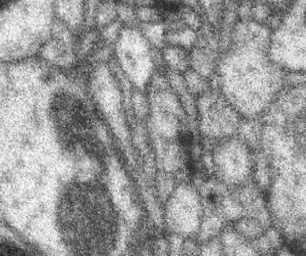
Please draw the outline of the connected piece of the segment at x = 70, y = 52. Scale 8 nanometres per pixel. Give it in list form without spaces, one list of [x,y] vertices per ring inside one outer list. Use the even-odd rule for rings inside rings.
[[[55,18],[52,24],[51,38],[46,42],[38,53],[38,58],[48,62],[54,68],[73,72],[79,60],[75,56],[74,33],[66,24]]]

